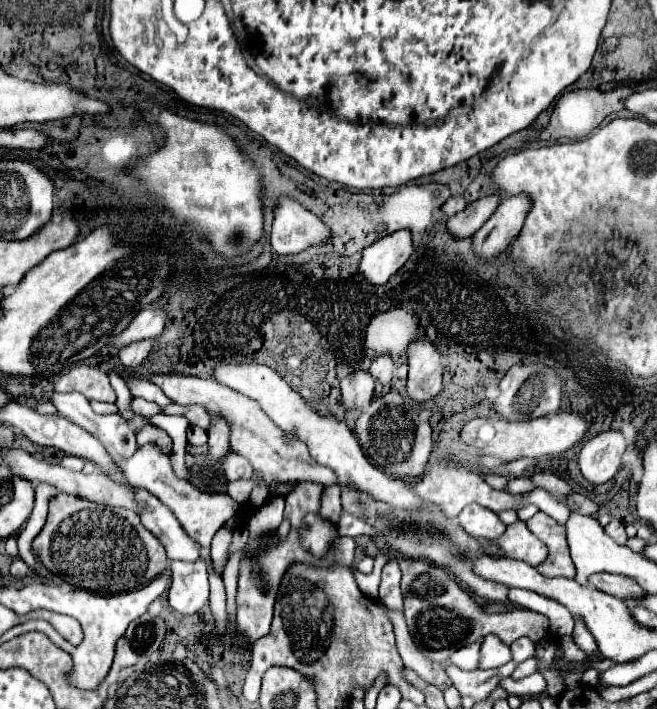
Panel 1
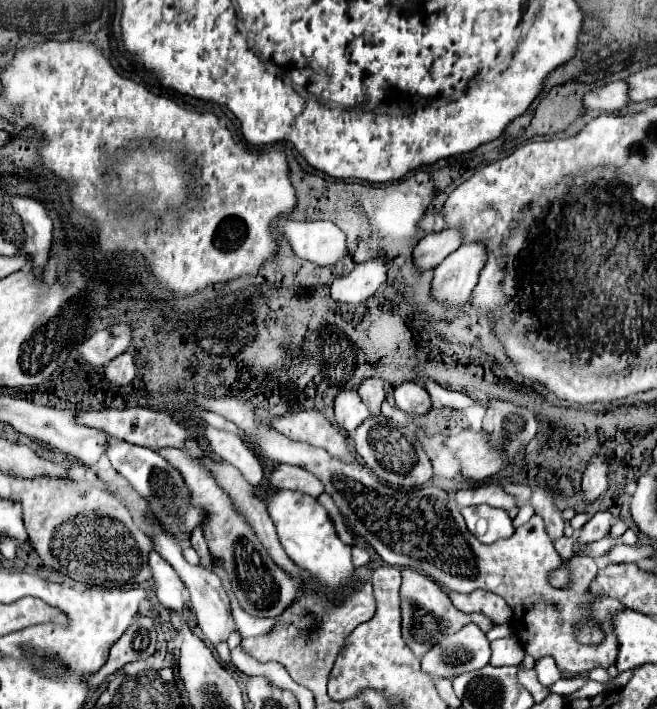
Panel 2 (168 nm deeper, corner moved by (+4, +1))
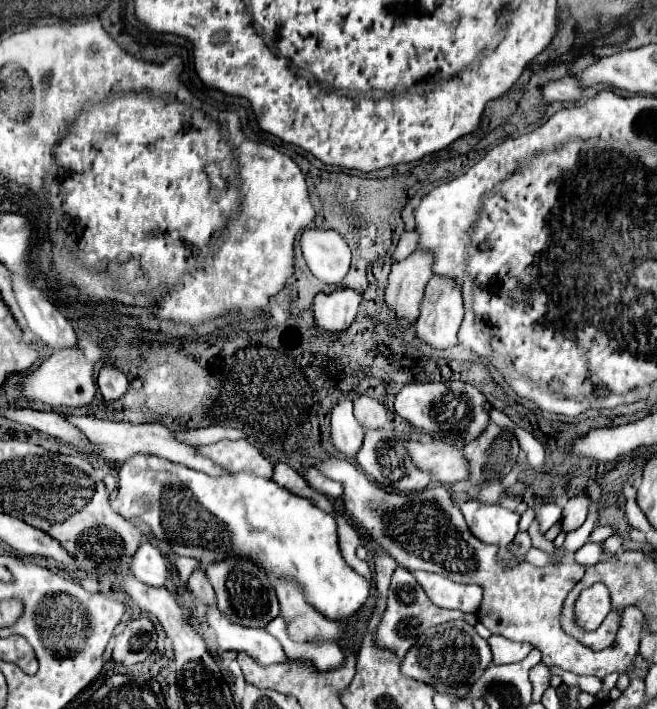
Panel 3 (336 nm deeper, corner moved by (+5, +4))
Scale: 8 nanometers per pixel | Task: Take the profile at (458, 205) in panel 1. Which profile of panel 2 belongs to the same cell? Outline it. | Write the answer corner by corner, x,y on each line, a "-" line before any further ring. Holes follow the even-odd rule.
426,214
422,220
420,220
420,230
422,234
430,234
430,232
440,232
442,230
442,216
436,214

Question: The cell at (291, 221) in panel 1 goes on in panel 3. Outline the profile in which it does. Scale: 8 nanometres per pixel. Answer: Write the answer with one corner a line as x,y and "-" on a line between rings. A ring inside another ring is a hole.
305,229
301,251
311,273
327,285
337,285
349,271
351,249
335,229

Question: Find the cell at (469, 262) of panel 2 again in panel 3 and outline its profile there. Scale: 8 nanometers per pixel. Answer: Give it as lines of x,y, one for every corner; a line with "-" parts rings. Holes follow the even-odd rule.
433,275
425,287
425,295
421,301
421,313
415,323
417,337
429,343
435,349
447,349
457,343
457,331
463,321
463,293
461,285
455,283
451,277
441,277

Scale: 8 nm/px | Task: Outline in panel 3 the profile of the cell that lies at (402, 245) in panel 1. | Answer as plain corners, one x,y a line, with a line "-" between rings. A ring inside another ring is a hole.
349,287
331,293
319,293
313,305
315,323
325,331
345,331
355,319
361,301
361,291

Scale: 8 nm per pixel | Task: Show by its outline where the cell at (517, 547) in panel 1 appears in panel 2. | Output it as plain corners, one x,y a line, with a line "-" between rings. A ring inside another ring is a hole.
194,394
192,400
198,406
216,412
246,430
246,434
252,436
250,440
254,442
256,450
268,460
294,464
312,472
326,486
326,492
334,498
336,506
350,522
352,530
364,536
386,564
418,570
424,576
432,578
444,590
468,594
482,588
502,596
512,608
512,624
516,624
512,628
526,654
534,656
536,660
552,656
558,670
568,676
586,676
594,668
608,670
616,664
618,642
616,634
612,634
614,630
611,615
614,616
616,612
626,608
618,600
609,597
597,597
591,604
584,603
588,584
598,572
596,560
588,556
574,556
570,560
564,560
556,552
552,540
546,536
540,516
532,516
528,524
516,528
512,538
498,540
486,546
478,542
466,528
466,522
452,494
438,486
426,484
402,492
394,490
382,484
378,476
374,476
366,466
356,460
344,462
330,456
322,448
288,440
268,424
260,422
254,410
236,396
212,398
-
560,566
568,566
570,580
564,588
554,588
548,582
548,576
-
585,615
590,615
600,624
606,634
604,644
584,646
576,642
575,625

